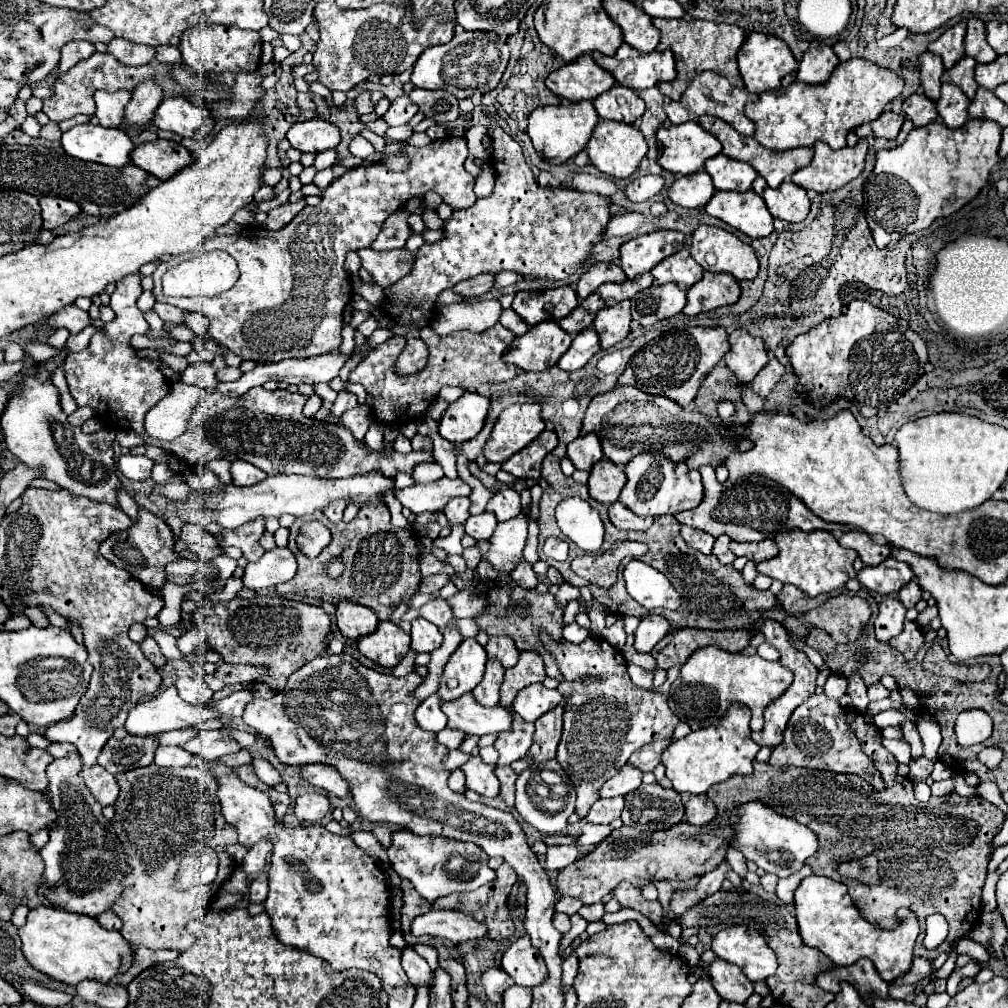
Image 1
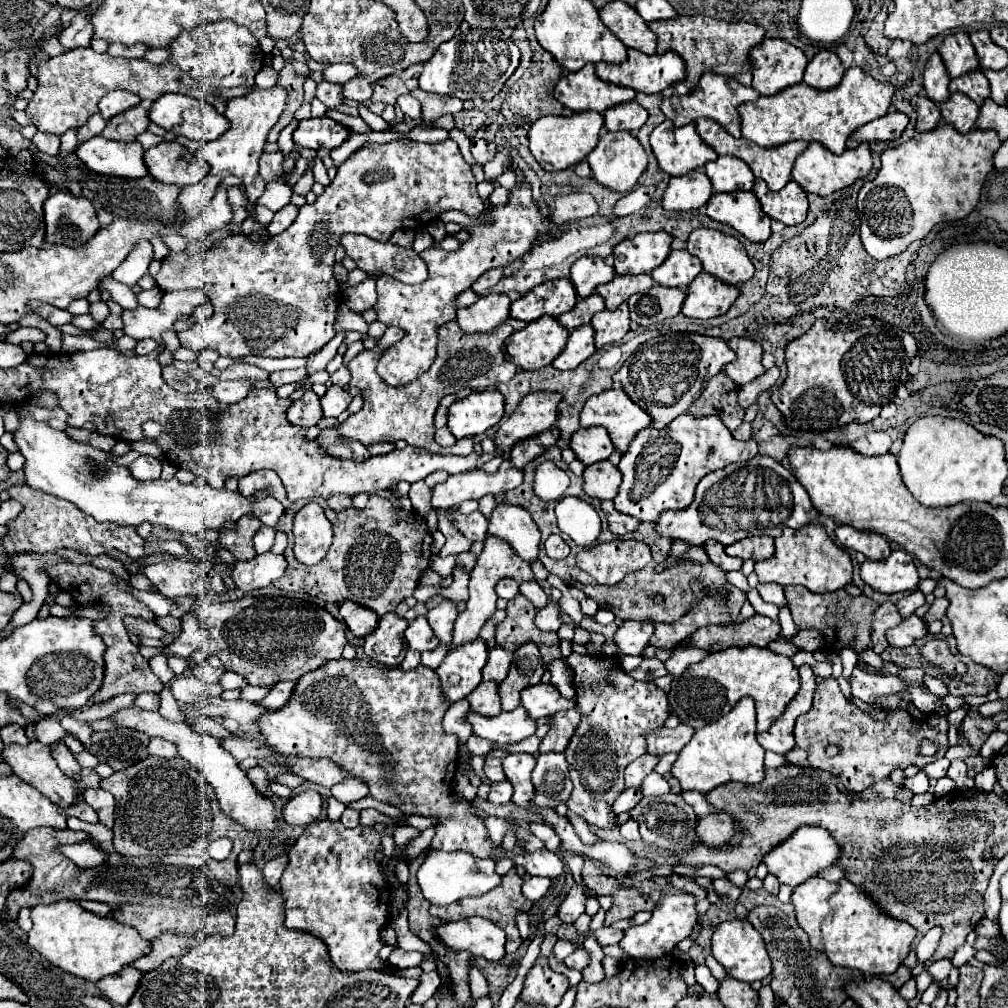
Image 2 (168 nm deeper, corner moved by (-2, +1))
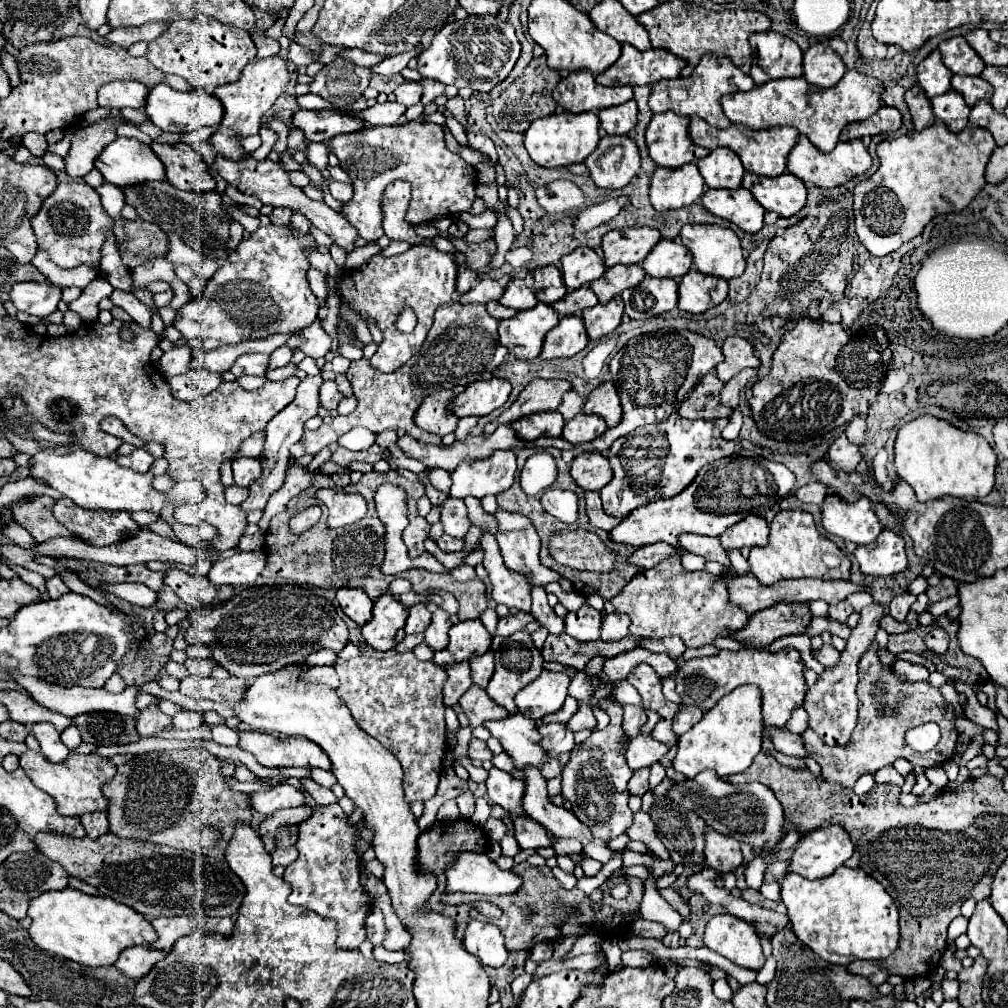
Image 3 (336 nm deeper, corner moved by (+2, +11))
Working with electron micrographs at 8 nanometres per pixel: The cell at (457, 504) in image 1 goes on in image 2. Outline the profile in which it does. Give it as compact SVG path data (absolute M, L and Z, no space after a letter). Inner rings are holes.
M438 511L438 529L440 529L440 531L444 533L444 537L446 537L446 543L444 543L442 551L440 551L442 557L460 555L460 553L464 553L464 551L470 551L470 545L472 545L472 543L456 531L456 527L454 527L452 521L448 519L446 511Z

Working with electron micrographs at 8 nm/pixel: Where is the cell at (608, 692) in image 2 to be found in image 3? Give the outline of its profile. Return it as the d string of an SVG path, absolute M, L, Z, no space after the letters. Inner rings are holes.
M610 695L600 701L600 707L610 715L610 723L604 731L592 731L582 745L574 745L570 751L570 759L562 769L562 797L572 803L572 813L592 829L592 835L608 841L624 833L632 823L626 789L632 771L624 757L630 739L622 731L622 705Z

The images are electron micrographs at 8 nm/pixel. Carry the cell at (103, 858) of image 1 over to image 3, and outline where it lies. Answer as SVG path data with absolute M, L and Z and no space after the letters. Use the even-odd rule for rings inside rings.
M36 723L32 725L32 733L36 735L42 753L52 761L52 763L62 763L70 755L70 749L60 741L60 733L52 723Z

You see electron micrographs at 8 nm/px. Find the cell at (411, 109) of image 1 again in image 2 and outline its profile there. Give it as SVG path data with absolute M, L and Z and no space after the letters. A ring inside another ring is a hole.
M410 93L398 97L398 107L402 109L404 115L408 115L412 119L418 119L420 117L420 101L414 99Z

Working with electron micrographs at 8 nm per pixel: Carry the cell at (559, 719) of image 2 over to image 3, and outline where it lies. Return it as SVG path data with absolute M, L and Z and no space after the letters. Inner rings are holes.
M578 701L578 711L576 711L576 715L566 723L566 727L576 733L576 731L582 731L582 729L594 729L594 725L596 725L596 719L594 719L594 715L592 715L590 705L586 705L584 701Z

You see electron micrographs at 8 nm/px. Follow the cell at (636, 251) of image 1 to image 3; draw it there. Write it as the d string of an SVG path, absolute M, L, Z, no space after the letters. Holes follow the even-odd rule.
M628 227L620 231L610 231L602 239L604 263L606 267L618 263L622 265L642 263L660 239L662 239L660 231L652 227Z

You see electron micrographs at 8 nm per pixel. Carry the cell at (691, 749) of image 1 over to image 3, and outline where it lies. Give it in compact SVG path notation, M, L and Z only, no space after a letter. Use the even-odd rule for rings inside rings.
M742 685L734 689L724 699L720 699L710 711L704 713L688 733L678 737L678 753L672 767L686 777L696 777L698 773L712 769L720 777L734 773L744 773L752 759L760 753L762 745L762 713L760 713L760 689L754 685Z

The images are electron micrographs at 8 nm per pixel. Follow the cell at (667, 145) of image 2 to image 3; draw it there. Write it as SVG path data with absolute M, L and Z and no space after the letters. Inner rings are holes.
M658 113L646 129L646 143L652 161L660 167L680 167L706 157L710 151L692 143L688 135L690 117Z

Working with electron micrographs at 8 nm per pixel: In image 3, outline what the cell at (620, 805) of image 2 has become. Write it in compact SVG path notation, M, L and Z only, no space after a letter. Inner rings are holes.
M638 769L632 779L628 781L628 791L630 795L638 795L642 797L646 791L648 791L648 775L650 775L650 769Z

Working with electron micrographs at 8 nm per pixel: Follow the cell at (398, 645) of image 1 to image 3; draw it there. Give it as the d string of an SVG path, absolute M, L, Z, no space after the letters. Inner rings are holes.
M384 595L374 603L372 619L362 627L364 641L376 651L390 651L396 647L394 637L404 627L406 609L392 595Z

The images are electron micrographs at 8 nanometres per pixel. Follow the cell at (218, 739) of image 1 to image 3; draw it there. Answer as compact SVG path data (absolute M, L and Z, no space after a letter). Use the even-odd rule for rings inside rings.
M240 731L240 747L248 753L252 753L260 765L264 767L320 767L320 769L332 769L332 763L328 755L312 741L304 737L284 737L276 733L262 733L262 731Z

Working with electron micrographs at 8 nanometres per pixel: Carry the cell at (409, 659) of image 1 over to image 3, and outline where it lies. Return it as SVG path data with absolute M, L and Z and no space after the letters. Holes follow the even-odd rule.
M420 633L420 635L406 635L406 639L402 641L402 643L398 643L398 647L396 647L396 651L398 653L402 653L402 651L412 651L416 645L420 645L424 641L424 633Z

